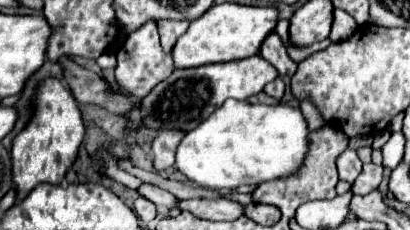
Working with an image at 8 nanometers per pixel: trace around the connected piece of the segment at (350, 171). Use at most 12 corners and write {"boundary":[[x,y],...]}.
{"boundary":[[356,151],[338,157],[340,179],[354,183],[362,171]]}

